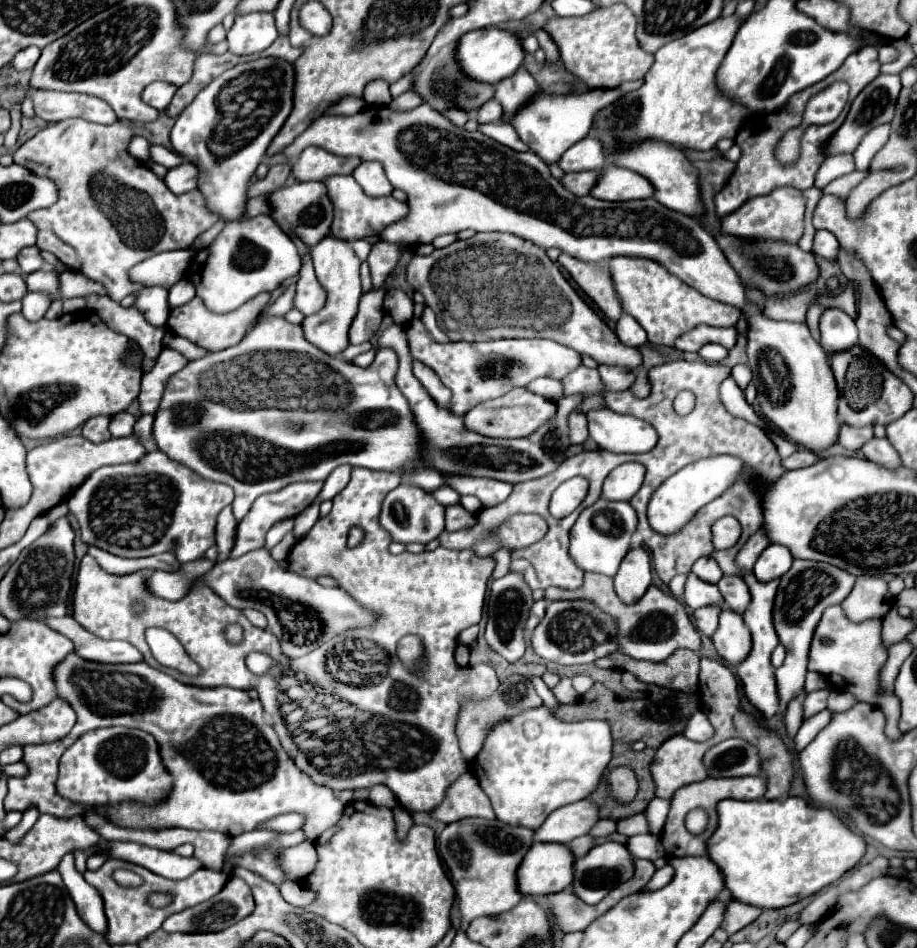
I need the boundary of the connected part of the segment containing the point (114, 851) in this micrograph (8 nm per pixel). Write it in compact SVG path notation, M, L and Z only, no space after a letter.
M101 841L93 847L93 853L105 853L111 859L123 859L131 861L135 865L141 865L161 877L179 881L201 869L201 861L195 857L181 857L173 851L159 851L151 849L147 845L129 843L129 841Z

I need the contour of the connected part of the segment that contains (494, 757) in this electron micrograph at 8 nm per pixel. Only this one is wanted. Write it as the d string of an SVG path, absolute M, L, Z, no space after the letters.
M541 705L493 723L481 751L471 761L471 771L491 799L499 821L537 829L551 811L585 799L599 785L611 759L611 745L605 721L563 723Z

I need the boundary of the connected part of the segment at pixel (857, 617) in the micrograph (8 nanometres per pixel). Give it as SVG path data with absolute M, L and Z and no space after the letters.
M861 575L849 597L841 603L845 615L855 623L867 619L883 619L893 607L893 595L887 589L887 581L877 575Z

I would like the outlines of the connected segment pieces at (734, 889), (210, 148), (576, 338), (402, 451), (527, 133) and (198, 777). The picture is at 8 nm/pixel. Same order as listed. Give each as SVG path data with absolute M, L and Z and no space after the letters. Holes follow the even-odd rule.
M799 797L775 801L725 799L717 803L717 821L717 831L713 831L711 839L707 841L709 857L723 873L725 889L733 895L733 901L761 909L781 909L815 895L823 887L837 881L845 871L855 867L865 853L865 841L851 833L833 811L811 807Z
M273 57L239 63L201 89L175 121L171 131L173 149L199 167L197 189L203 193L205 205L227 223L247 217L245 207L251 177L269 143L291 115L293 87L293 63Z
M477 233L473 235L471 239L467 241L455 241L451 243L449 247L445 249L435 249L431 255L415 255L411 261L409 261L409 267L407 267L407 281L409 285L415 289L415 291L421 291L423 297L425 297L425 305L431 307L435 311L435 315L439 317L439 325L441 329L447 333L449 341L493 341L493 339L503 339L503 337L543 337L543 339L551 339L551 341L557 341L561 345L567 345L571 349L575 349L577 353L581 355L589 355L591 359L595 359L599 365L611 365L611 367L625 367L625 371L637 371L639 365L643 363L641 359L641 353L639 349L633 349L633 347L623 347L621 341L617 339L615 331L611 331L611 327L579 297L579 293L571 287L571 283L563 277L563 273L557 269L557 265L547 257L545 249L539 249L535 243L529 243L525 239L519 239L517 235L511 235L511 233ZM437 263L437 275L431 275L433 267Z
M283 317L263 319L263 321L255 323L253 329L237 345L227 347L223 351L209 353L207 357L189 361L179 373L175 373L175 375L171 375L167 379L165 391L163 391L163 399L161 399L159 409L155 413L153 437L157 441L157 445L159 445L159 449L165 451L171 459L187 465L189 469L193 469L195 473L199 473L205 479L221 481L221 483L231 485L233 491L235 491L233 513L235 513L237 519L243 519L259 495L265 495L265 493L271 493L271 491L279 491L281 487L287 487L289 483L325 481L335 467L345 465L345 463L353 465L353 467L367 467L367 469L375 469L375 471L397 471L397 473L401 473L407 467L411 467L411 461L417 459L417 455L419 455L421 437L419 437L419 431L415 427L413 415L409 411L407 399L395 387L395 381L393 381L395 371L397 371L397 353L393 349L389 349L389 347L381 347L377 351L377 355L375 355L375 361L367 369L361 369L361 367L357 367L353 363L347 363L347 361L343 361L339 357L331 357L331 355L319 351L317 347L313 347L311 343L307 343L299 325L287 323Z
M617 88L613 89L593 89L581 95L549 95L539 91L537 99L529 103L529 107L521 107L513 119L501 117L501 121L511 123L519 137L529 145L529 149L539 155L545 163L557 163L559 157L575 145L579 139L583 139L593 123L593 117L599 109L607 107L609 103L617 101L623 95Z
M71 653L63 663L55 669L55 681L59 697L67 699L71 707L77 713L77 723L73 731L53 743L45 745L25 745L23 761L29 767L29 775L23 779L9 777L7 787L9 793L5 797L5 811L25 811L29 805L35 805L41 813L51 813L57 817L73 817L83 815L89 807L71 803L67 799L61 799L55 791L57 781L57 763L59 757L65 753L67 747L71 747L81 733L99 729L99 727L111 727L111 725L123 725L123 727L137 727L147 733L151 733L161 751L163 765L173 775L173 791L157 807L143 807L137 803L123 803L119 807L105 809L105 815L109 821L121 827L185 827L185 829L197 829L197 831L219 831L229 837L241 835L245 831L253 831L257 823L267 821L271 817L283 815L283 813L301 813L305 815L303 833L307 839L317 839L323 831L333 827L345 809L345 805L337 799L335 791L329 787L321 787L319 783L313 783L309 775L305 775L293 759L285 753L285 749L279 743L279 737L275 729L263 719L263 707L259 701L253 701L247 697L247 691L229 689L229 687L193 687L179 683L171 675L149 667L145 661L141 663L123 663L123 665L101 665L81 659L79 655Z

